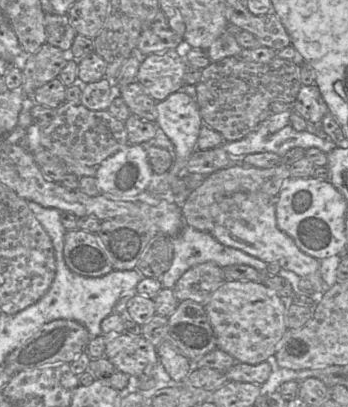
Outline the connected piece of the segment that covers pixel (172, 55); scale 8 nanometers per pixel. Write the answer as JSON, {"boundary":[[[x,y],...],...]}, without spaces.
{"boundary":[[[166,50],[142,57],[137,82],[156,102],[178,92],[185,84],[187,63],[183,52]]]}

